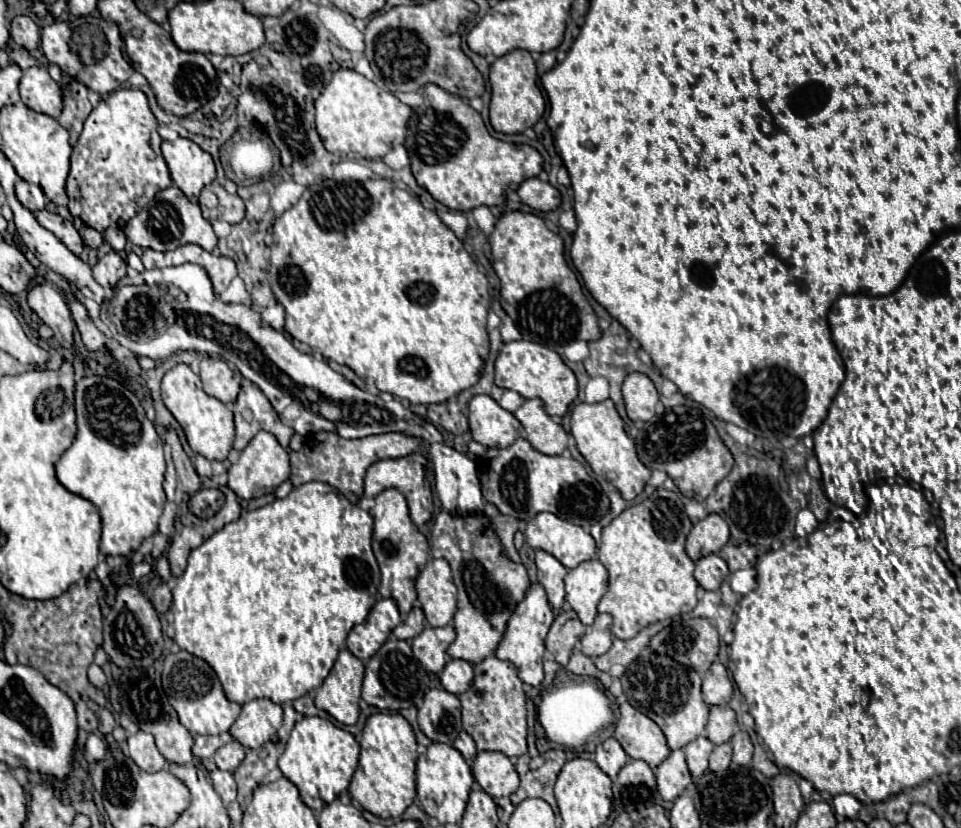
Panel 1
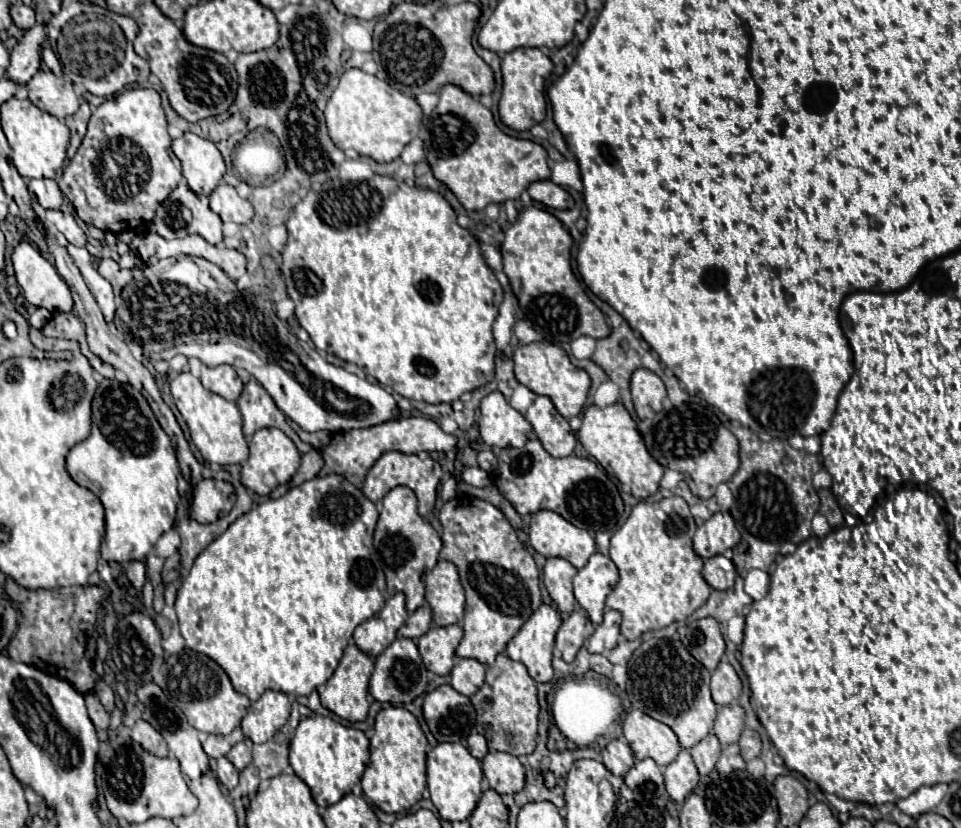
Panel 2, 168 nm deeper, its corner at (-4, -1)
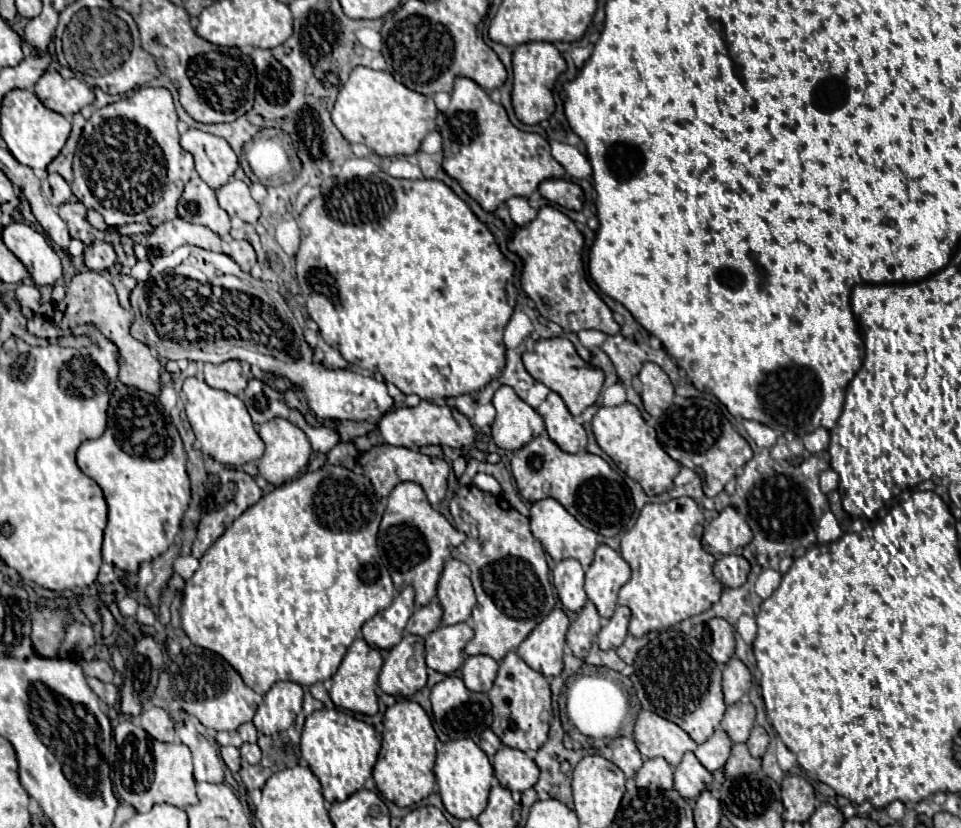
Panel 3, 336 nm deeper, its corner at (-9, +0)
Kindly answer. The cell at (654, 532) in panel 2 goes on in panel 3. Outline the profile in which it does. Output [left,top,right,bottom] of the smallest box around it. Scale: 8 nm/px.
[618,498,724,638]

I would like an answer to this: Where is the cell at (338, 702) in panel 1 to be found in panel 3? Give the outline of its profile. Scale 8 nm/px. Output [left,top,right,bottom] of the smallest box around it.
[330,638,382,714]

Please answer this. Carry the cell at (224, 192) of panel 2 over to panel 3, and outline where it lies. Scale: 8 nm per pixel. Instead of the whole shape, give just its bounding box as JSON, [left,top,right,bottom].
[216,178,260,224]

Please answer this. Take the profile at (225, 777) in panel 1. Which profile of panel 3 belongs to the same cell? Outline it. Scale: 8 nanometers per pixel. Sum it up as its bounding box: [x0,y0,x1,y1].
[220,746,240,774]

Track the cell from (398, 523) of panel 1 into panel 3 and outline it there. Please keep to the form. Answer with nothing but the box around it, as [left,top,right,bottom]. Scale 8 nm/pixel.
[378,482,466,606]

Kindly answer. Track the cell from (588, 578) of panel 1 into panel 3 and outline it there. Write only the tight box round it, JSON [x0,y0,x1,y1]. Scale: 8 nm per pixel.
[586,544,630,618]

